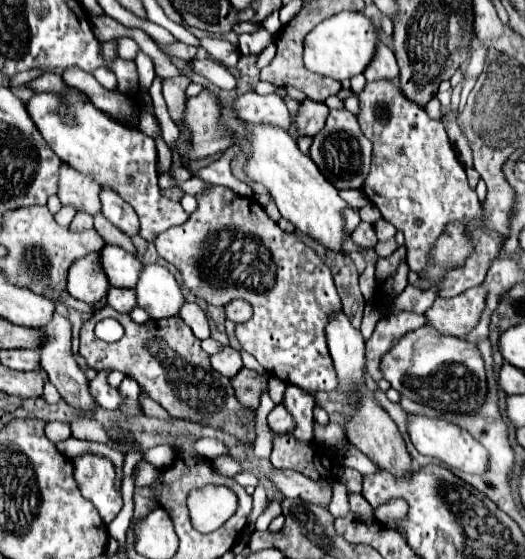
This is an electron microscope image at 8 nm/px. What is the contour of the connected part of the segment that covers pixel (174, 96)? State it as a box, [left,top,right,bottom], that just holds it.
[163,76,191,122]

